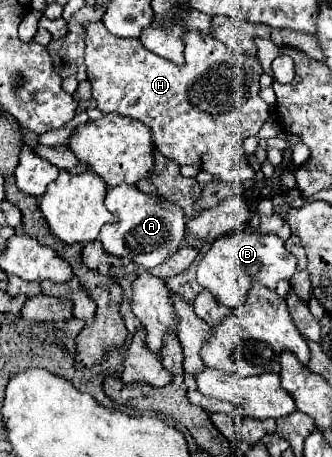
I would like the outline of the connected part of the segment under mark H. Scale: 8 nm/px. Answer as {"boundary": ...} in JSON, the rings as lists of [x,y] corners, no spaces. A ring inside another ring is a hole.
{"boundary":[[[102,21],[88,23],[86,27],[86,67],[88,81],[92,83],[92,97],[98,103],[98,109],[104,113],[120,113],[124,117],[138,119],[152,129],[156,149],[170,161],[178,165],[192,165],[210,175],[220,177],[228,183],[240,183],[252,179],[256,173],[244,157],[244,139],[256,135],[262,123],[268,119],[268,105],[260,99],[258,79],[262,75],[262,65],[256,57],[242,55],[212,35],[198,31],[184,34],[185,64],[174,65],[146,47],[140,39],[122,39],[102,25]]]}

